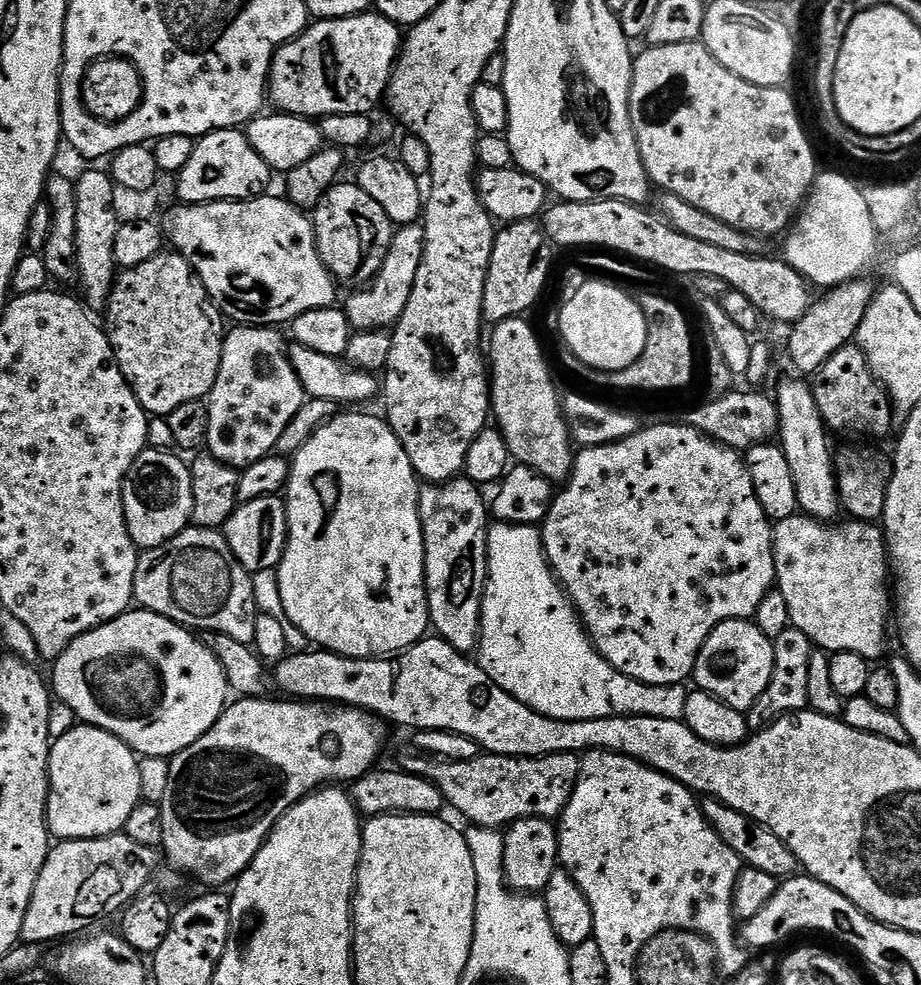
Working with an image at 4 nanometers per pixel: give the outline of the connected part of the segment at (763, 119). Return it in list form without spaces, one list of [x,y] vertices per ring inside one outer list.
[[[700,42],[649,47],[647,51],[639,53],[632,66],[628,109],[649,181],[743,232],[761,238],[783,233],[804,207],[818,175],[812,144],[800,125],[789,89],[763,88],[738,78]]]

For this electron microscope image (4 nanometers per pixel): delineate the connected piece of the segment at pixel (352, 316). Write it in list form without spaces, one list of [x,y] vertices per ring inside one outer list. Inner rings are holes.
[[[419,223],[397,227],[390,250],[372,283],[353,291],[352,297],[343,301],[342,307],[353,333],[388,330],[400,321],[402,310],[406,310],[406,302],[410,302],[410,290],[414,290],[414,278],[418,278],[418,266],[423,257],[423,227]]]

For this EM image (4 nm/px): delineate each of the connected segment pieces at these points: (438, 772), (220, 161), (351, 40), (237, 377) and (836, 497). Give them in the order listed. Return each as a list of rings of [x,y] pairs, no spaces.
[[[408,752],[401,758],[399,767],[403,771],[432,780],[442,790],[445,801],[452,804],[465,816],[469,825],[478,828],[507,829],[515,820],[525,820],[528,816],[545,818],[559,817],[578,782],[581,757],[574,752],[550,754],[549,756],[493,756],[481,754],[472,760],[441,760],[427,754]]]
[[[223,128],[208,132],[196,140],[190,162],[182,166],[175,177],[176,196],[181,205],[207,204],[210,200],[252,200],[269,191],[268,183],[274,173],[260,157],[258,150],[250,146],[247,135],[235,128]]]
[[[375,11],[361,12],[359,16],[343,16],[341,20],[317,19],[309,23],[300,36],[289,40],[276,51],[268,75],[267,99],[277,104],[281,113],[290,116],[323,118],[334,114],[362,114],[368,116],[376,103],[386,96],[388,82],[402,47],[401,29]]]
[[[236,326],[224,338],[218,378],[206,398],[210,414],[206,448],[211,456],[218,458],[218,462],[237,470],[249,468],[263,456],[273,455],[278,438],[282,438],[282,430],[290,426],[290,418],[302,410],[306,399],[304,387],[288,358],[284,336],[280,332],[283,331],[272,326]]]
[[[807,379],[784,380],[774,391],[776,409],[780,419],[778,443],[780,449],[786,454],[786,462],[790,462],[790,474],[794,478],[794,490],[798,494],[799,511],[806,516],[812,516],[821,522],[835,521],[835,516],[842,512],[839,486],[836,481],[836,465],[834,463],[834,449],[828,445],[829,429],[824,423],[822,414],[816,405],[812,393],[812,384]]]

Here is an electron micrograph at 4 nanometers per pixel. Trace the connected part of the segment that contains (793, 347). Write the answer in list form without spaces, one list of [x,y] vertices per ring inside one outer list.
[[[862,276],[848,280],[836,288],[829,289],[822,300],[813,301],[802,319],[791,327],[788,340],[788,354],[793,366],[801,375],[810,376],[820,371],[822,365],[832,357],[837,350],[851,343],[861,326],[865,310],[869,308],[876,286]]]

